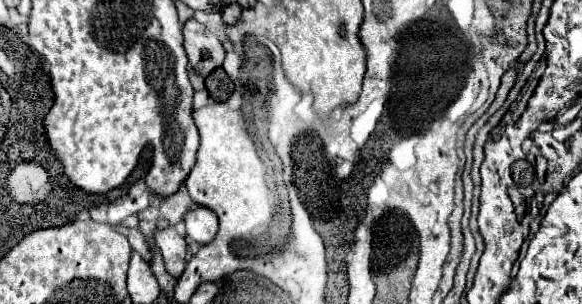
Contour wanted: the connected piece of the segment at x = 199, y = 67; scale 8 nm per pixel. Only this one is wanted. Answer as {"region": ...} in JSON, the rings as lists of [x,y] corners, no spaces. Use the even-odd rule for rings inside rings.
{"region":[[[187,20],[183,26],[183,46],[189,58],[189,64],[195,68],[197,74],[201,74],[203,78],[209,76],[217,66],[223,64],[225,58],[225,50],[219,42],[219,38],[205,28],[203,24],[199,24],[197,20]]]}

